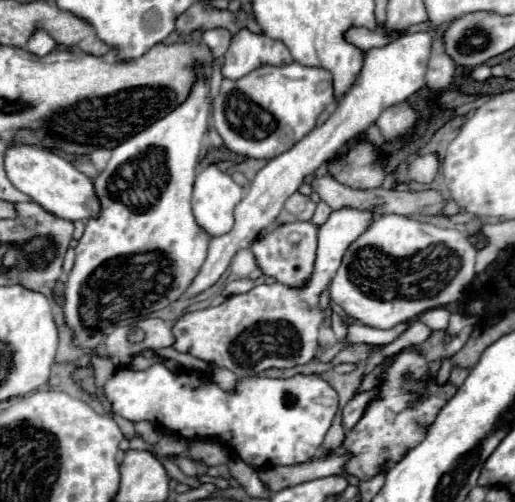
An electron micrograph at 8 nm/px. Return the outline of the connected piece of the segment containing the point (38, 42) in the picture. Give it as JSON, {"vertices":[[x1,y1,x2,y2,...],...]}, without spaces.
{"vertices":[[34,30,34,34,30,36,26,50,36,54,36,56,46,56,48,52,52,52,56,48,56,42,52,40,52,36,44,30]]}

